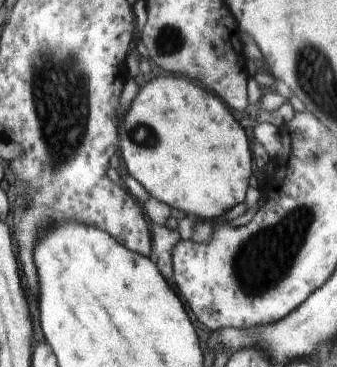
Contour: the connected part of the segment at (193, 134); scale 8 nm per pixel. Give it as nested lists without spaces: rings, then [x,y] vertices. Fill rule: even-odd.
[[[158,77],[140,89],[128,109],[121,129],[122,159],[132,175],[153,197],[171,208],[192,213],[200,219],[223,220],[224,215],[244,201],[252,175],[252,154],[244,129],[216,94],[200,89],[188,79]]]

